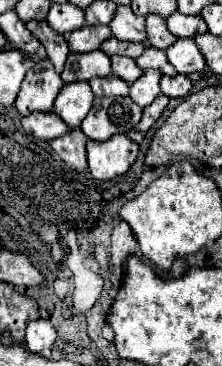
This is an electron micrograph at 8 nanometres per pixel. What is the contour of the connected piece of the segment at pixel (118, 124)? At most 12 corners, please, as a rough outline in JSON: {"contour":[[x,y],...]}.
{"contour":[[94,98],[82,132],[128,134],[142,118],[132,98]]}

